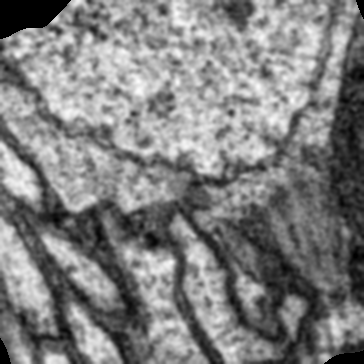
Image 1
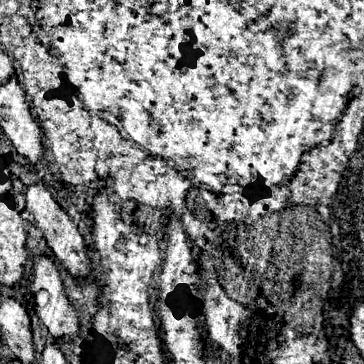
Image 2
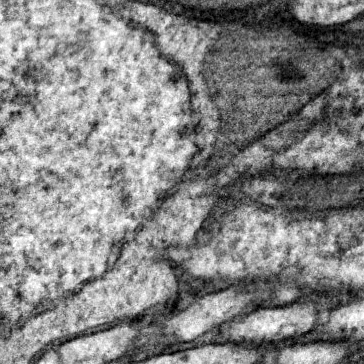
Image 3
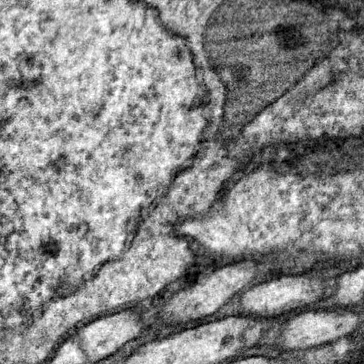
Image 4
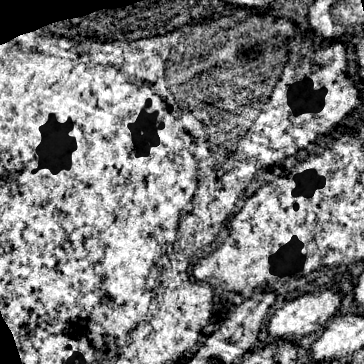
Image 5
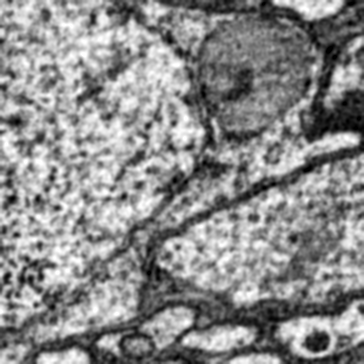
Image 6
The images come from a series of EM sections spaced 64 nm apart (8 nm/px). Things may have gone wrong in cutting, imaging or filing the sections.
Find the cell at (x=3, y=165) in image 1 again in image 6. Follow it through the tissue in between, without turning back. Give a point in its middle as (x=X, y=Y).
(x=73, y=362)

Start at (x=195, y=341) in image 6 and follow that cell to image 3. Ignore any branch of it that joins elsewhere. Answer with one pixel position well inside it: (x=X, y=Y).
(x=264, y=325)

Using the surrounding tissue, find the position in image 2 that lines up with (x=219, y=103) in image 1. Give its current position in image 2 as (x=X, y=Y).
(x=238, y=115)

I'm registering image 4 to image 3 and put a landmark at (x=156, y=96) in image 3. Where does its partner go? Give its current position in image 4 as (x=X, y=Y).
(x=161, y=72)

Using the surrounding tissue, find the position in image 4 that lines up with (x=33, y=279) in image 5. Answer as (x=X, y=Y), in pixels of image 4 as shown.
(x=19, y=189)

